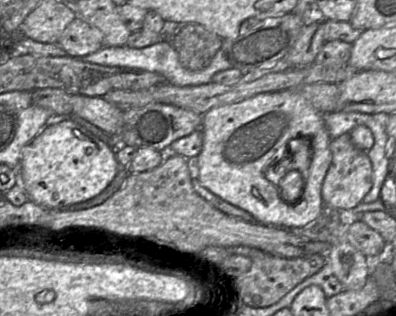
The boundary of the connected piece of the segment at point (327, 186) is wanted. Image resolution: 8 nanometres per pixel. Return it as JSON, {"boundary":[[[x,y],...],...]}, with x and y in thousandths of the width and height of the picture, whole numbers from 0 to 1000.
{"boundary":[[[871,421],[838,440],[833,468],[838,481],[838,513],[813,585],[818,649],[856,665],[889,665],[917,636],[917,627],[939,595],[939,513],[924,478],[894,459],[884,421]]]}

